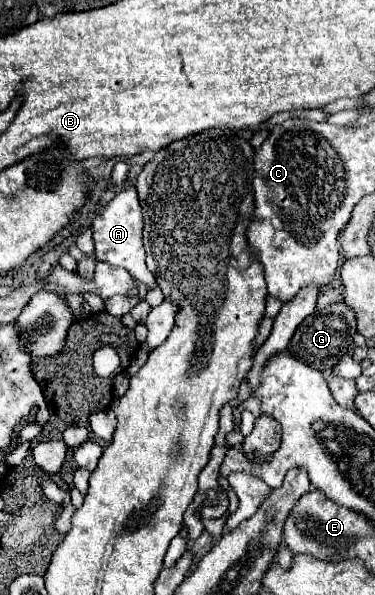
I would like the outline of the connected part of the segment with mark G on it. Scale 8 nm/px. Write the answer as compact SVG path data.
M344 302L330 304L324 310L318 310L302 320L302 324L296 328L292 336L290 352L302 362L306 362L308 366L326 372L332 370L338 364L338 360L348 352L354 334L356 334L356 320L352 318L348 306L344 306Z

